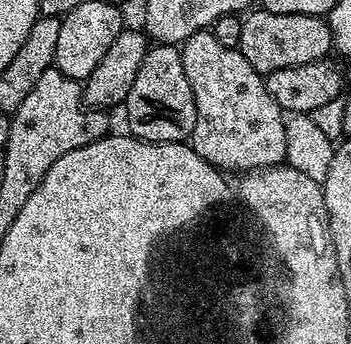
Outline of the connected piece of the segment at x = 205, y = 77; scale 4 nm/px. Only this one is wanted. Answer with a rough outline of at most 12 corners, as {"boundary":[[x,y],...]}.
{"boundary":[[212,30],[179,47],[191,146],[222,173],[285,158],[264,78]]}

